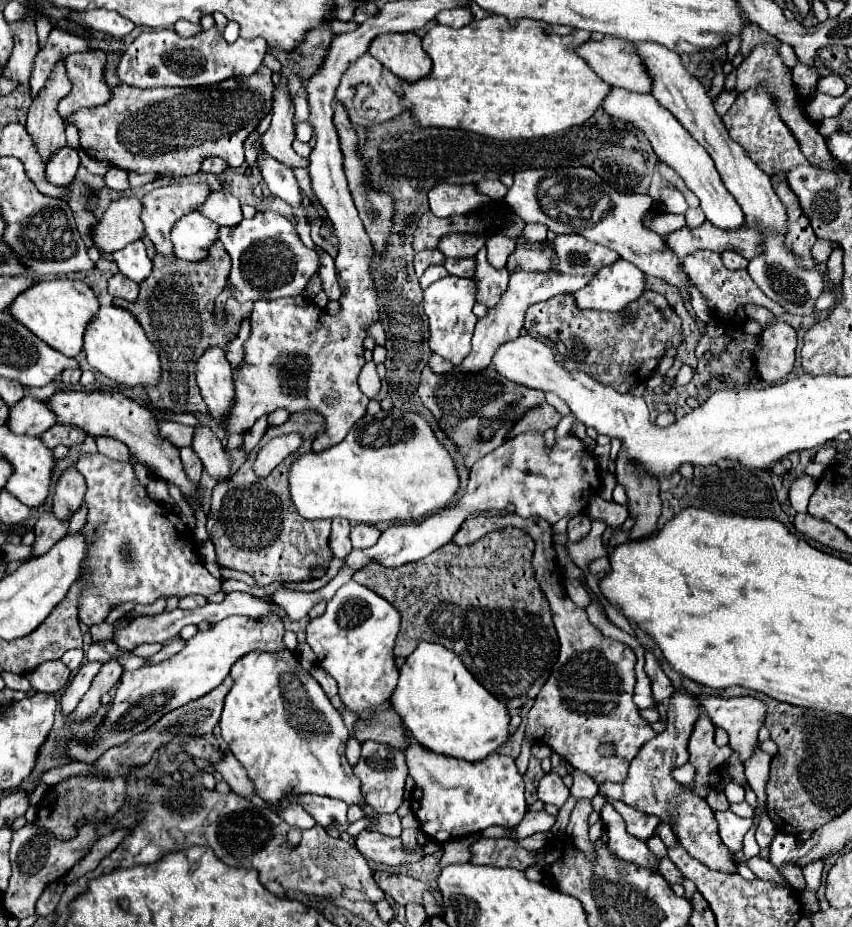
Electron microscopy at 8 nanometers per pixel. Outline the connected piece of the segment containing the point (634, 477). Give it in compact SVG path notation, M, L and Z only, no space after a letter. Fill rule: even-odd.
M625 447L619 451L615 461L617 481L625 487L629 497L629 511L637 517L631 539L641 539L651 535L657 529L657 519L661 513L659 499L659 479L649 479L649 475L641 475L629 459L625 459Z

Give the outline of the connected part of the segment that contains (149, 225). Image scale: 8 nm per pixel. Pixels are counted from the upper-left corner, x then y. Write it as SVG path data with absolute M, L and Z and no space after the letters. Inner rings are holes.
M173 183L173 185L165 185L165 187L159 187L159 189L153 189L151 193L147 193L141 199L141 205L143 205L143 209L141 209L141 221L145 225L145 235L153 241L153 245L155 245L157 251L161 251L167 257L173 257L173 245L169 241L169 231L171 231L173 223L179 217L191 213L193 207L201 205L207 199L209 193L211 193L211 189L205 183L181 183L181 185Z

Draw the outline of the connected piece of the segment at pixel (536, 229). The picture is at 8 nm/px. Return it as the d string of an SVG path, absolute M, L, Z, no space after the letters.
M527 225L525 227L525 237L533 239L533 241L543 241L547 239L547 227L545 225Z

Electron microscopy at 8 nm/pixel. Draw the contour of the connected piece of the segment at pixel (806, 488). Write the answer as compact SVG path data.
M799 477L791 485L791 489L789 489L789 501L791 501L791 507L797 513L807 511L807 505L809 505L809 499L811 499L811 495L815 491L815 485L817 485L817 481L813 477Z

